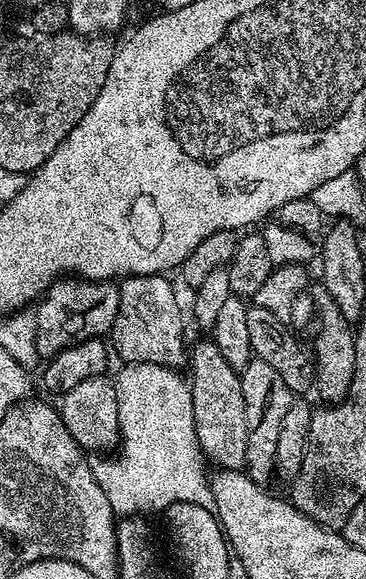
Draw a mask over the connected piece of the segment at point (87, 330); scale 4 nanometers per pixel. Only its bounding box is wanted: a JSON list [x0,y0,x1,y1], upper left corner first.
[34,276,120,358]

